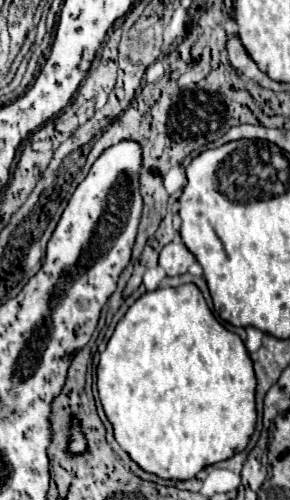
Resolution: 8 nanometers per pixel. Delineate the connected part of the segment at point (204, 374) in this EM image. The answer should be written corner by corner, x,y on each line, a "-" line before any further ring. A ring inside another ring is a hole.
182,284
178,288
158,288
154,292
146,292
142,294
124,314
124,318
118,322
112,338
108,340
106,350
100,354
100,362
98,362
98,370
96,370
96,380
98,380
98,394
100,394
100,402
104,406
104,412
108,416
108,420
114,426
114,438
116,442
122,446
122,450
126,450
126,454
146,472
152,472
160,478
168,478
168,480
190,480
194,478
202,468
228,460
234,454
242,452
250,440
250,436
256,430
256,374
254,374
254,366
252,360
248,356
248,350
242,342
242,338
230,330
226,330
210,312
202,292
198,290
196,284

